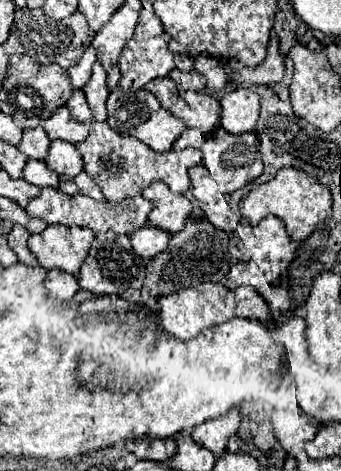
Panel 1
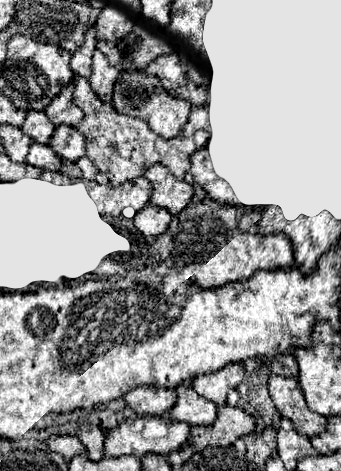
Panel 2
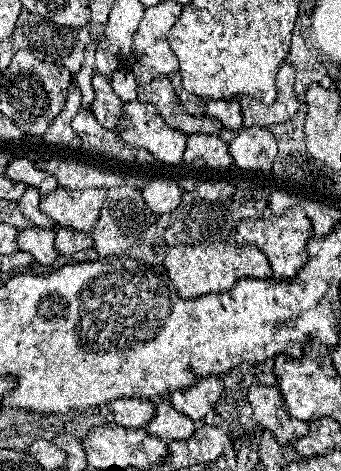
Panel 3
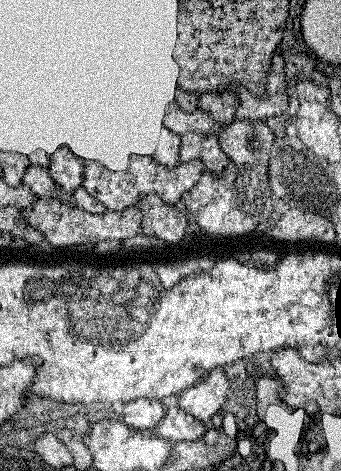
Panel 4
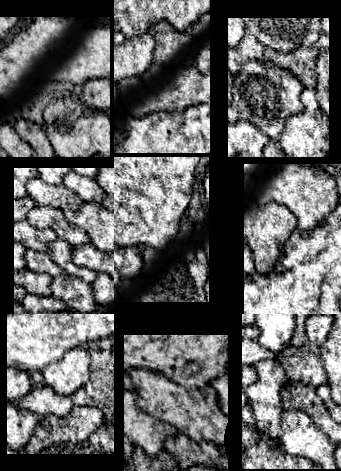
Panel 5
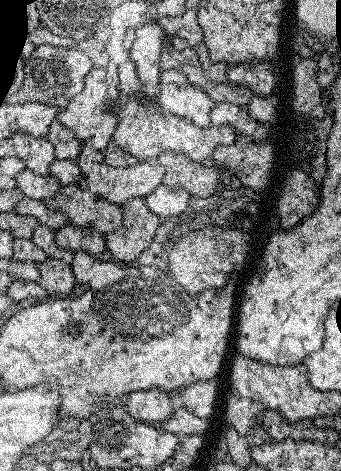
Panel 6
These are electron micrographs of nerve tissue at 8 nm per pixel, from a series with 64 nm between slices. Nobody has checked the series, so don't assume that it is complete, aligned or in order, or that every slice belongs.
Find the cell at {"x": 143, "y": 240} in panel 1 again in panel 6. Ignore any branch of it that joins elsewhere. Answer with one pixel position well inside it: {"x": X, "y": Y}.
{"x": 167, "y": 203}

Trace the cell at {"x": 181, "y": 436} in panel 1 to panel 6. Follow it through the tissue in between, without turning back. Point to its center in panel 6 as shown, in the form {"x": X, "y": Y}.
{"x": 184, "y": 422}

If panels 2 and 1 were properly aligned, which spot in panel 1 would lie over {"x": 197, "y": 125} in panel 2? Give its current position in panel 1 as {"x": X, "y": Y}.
{"x": 195, "y": 144}

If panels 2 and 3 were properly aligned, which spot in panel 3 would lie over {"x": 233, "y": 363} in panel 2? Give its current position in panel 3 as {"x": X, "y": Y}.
{"x": 214, "y": 379}

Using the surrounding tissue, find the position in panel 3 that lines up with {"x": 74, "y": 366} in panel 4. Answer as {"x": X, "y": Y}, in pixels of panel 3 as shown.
{"x": 64, "y": 369}

